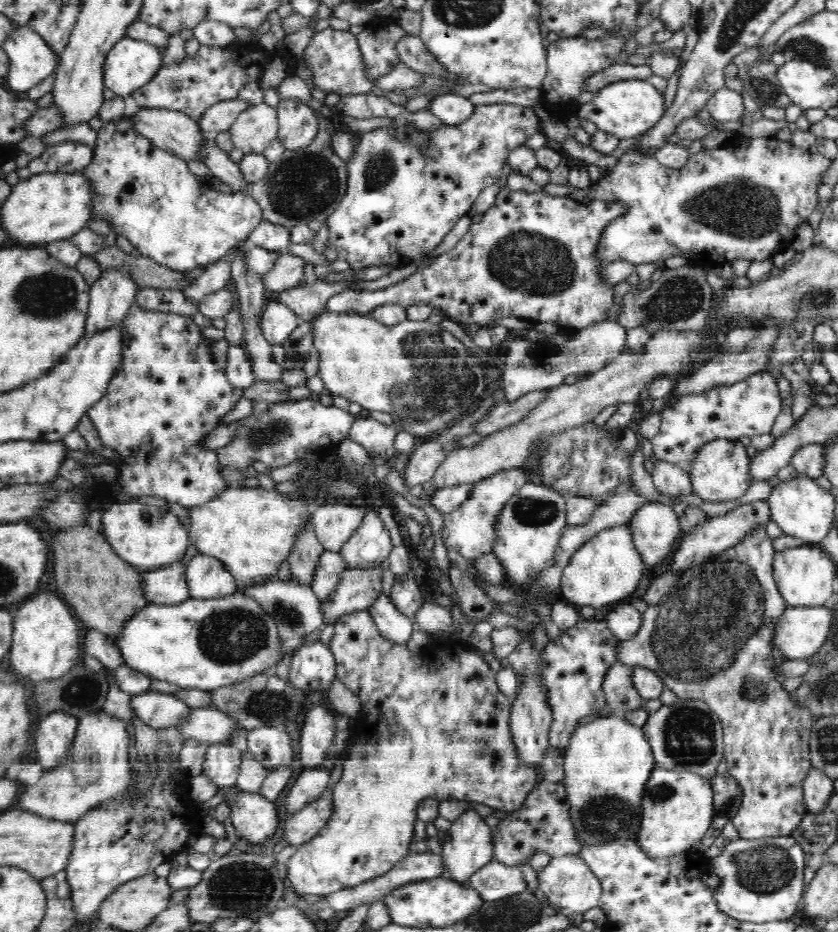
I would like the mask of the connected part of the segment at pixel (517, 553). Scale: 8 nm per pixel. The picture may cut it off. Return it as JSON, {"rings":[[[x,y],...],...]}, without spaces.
{"rings":[[[530,480],[514,493],[501,510],[496,530],[497,544],[492,550],[502,563],[507,580],[515,586],[536,581],[540,572],[553,565],[566,525],[565,497],[554,489]]]}

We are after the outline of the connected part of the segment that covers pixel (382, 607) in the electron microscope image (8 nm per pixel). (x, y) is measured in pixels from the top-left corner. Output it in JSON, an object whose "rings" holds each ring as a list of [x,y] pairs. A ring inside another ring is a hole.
{"rings":[[[379,592],[367,611],[372,615],[374,624],[384,638],[400,644],[410,640],[416,628],[415,621],[400,612],[384,592]]]}

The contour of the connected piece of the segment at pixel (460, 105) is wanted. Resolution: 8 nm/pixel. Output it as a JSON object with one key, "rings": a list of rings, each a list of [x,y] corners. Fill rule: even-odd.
{"rings":[[[457,93],[436,95],[427,110],[437,116],[446,125],[455,125],[465,121],[473,113],[475,104],[468,97]]]}

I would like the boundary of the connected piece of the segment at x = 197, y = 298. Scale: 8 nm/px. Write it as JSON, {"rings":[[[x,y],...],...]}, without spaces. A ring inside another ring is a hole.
{"rings":[[[218,260],[206,266],[205,271],[194,282],[183,288],[185,298],[190,303],[199,303],[207,294],[222,290],[230,282],[231,263]]]}

